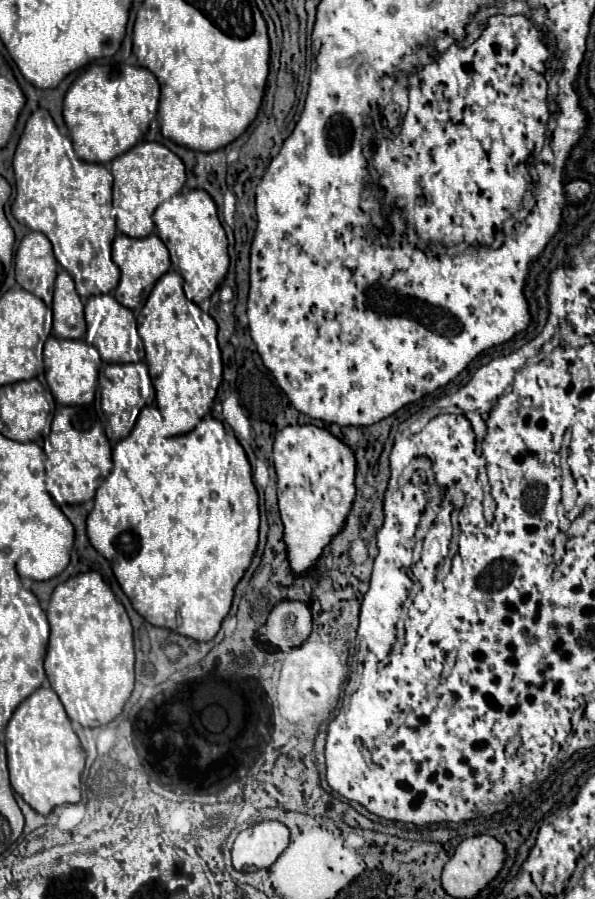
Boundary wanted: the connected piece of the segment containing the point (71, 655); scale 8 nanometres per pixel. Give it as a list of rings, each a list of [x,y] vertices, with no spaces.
[[[86,572],[86,574],[72,576],[70,580],[54,588],[46,616],[50,622],[50,640],[48,640],[44,670],[52,690],[60,696],[60,702],[64,704],[68,718],[88,728],[110,724],[122,712],[134,688],[132,624],[128,620],[124,606],[114,598],[110,586],[102,580],[98,572]]]

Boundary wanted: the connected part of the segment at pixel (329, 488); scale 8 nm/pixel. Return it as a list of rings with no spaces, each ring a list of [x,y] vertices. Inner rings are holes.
[[[296,424],[286,426],[278,432],[274,440],[274,468],[278,476],[278,506],[284,524],[284,542],[286,554],[290,562],[290,570],[294,576],[312,574],[318,568],[318,560],[324,548],[332,542],[336,534],[346,526],[348,514],[352,510],[356,498],[356,456],[354,450],[330,434],[326,428],[318,428],[314,424]]]

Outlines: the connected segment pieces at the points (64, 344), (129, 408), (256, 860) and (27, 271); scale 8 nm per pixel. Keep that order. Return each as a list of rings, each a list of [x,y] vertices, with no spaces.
[[[50,336],[44,344],[44,370],[46,370],[46,382],[50,386],[50,392],[58,404],[80,406],[80,404],[90,404],[94,400],[98,368],[90,360],[88,344],[84,340],[66,340],[66,338]]]
[[[145,362],[106,364],[104,368],[104,388],[102,388],[102,410],[110,422],[112,432],[118,438],[126,438],[136,424],[138,412],[155,402],[155,389]]]
[[[260,822],[238,834],[232,846],[232,864],[240,872],[268,868],[290,842],[290,830],[282,822]]]
[[[28,232],[14,258],[16,282],[52,306],[52,290],[58,274],[58,260],[54,258],[52,244],[42,232]]]

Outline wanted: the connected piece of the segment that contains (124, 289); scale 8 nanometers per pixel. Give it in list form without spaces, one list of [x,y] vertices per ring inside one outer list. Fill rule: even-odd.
[[[118,234],[112,244],[112,260],[118,264],[118,268],[122,272],[120,284],[114,290],[114,298],[120,304],[124,304],[126,308],[140,312],[148,294],[152,292],[156,280],[170,270],[168,248],[164,246],[164,242],[156,234],[150,234],[146,238],[130,238],[126,234]]]

